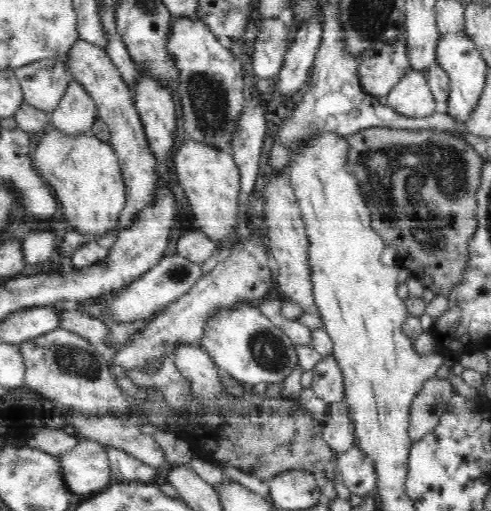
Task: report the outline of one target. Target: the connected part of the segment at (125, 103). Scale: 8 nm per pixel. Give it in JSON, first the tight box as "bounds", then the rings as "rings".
{"bounds":[63,41,167,255],"rings":[[[80,41],[75,43],[75,47],[66,57],[70,57],[71,79],[76,79],[86,88],[90,97],[95,101],[98,116],[109,127],[108,140],[118,158],[126,201],[119,218],[116,219],[116,225],[113,225],[107,232],[87,234],[77,230],[69,231],[63,239],[63,250],[67,252],[67,255],[73,255],[85,245],[102,244],[111,247],[115,244],[122,232],[131,230],[136,222],[143,219],[145,213],[158,205],[167,184],[159,172],[158,157],[151,150],[146,129],[137,112],[133,90],[123,80],[122,73],[117,66],[107,57],[102,48]]]}

